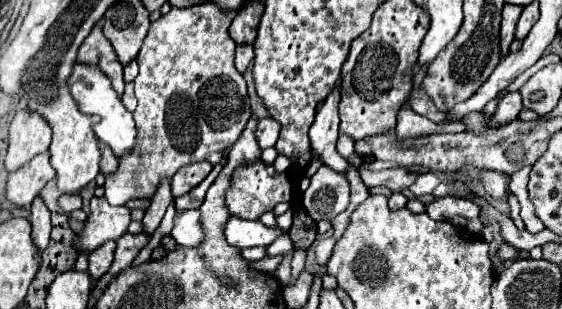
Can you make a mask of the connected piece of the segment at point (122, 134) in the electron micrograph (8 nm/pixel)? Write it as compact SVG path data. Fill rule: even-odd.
M76 62L74 70L68 78L68 88L70 88L70 94L74 96L74 100L78 102L80 112L84 112L88 116L98 116L98 122L94 124L94 132L96 132L98 140L108 144L118 158L122 154L130 152L134 146L134 138L136 138L136 124L132 118L132 112L128 112L124 108L120 96L112 88L112 82L108 80L108 76L104 76L104 72L100 72L100 68L96 68L96 64Z

